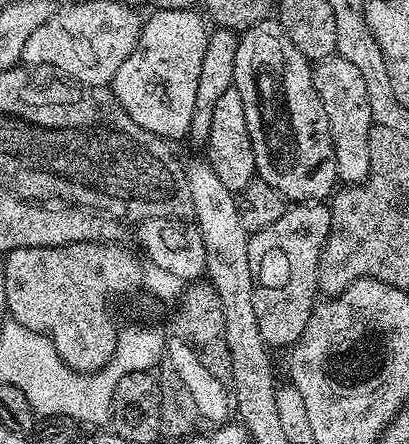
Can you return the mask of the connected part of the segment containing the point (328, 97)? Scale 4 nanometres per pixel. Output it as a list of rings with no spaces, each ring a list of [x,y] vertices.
[[[336,54],[312,65],[313,81],[319,98],[325,104],[327,122],[335,146],[337,178],[342,185],[361,184],[371,170],[371,130],[374,123],[367,85],[352,62]]]

